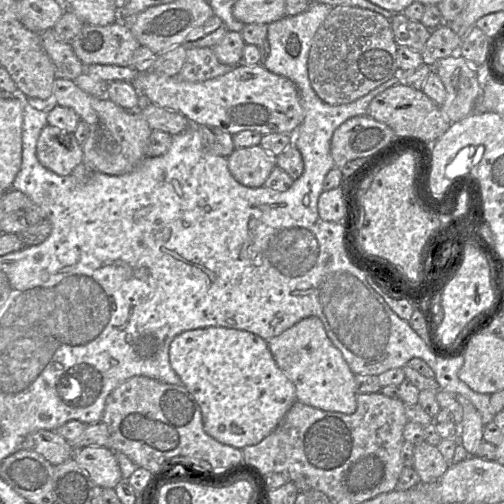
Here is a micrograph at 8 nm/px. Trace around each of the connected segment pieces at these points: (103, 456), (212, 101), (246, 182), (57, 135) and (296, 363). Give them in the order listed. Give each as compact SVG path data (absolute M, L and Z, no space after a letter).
M86 446L75 450L74 459L101 488L114 489L123 480L115 452L101 446Z
M241 63L230 72L203 82L183 81L149 70L138 72L131 83L138 94L147 96L152 104L182 114L192 125L220 128L231 135L244 130L261 135L292 135L304 118L296 85L290 79L268 71L263 64L248 66Z
M259 144L234 149L227 157L228 169L240 184L248 187L261 187L276 166L276 156Z
M47 124L37 141L37 157L44 167L65 176L83 162L83 149L74 133Z
M318 317L303 318L281 334L268 339L267 343L276 364L294 384L297 401L323 411L348 415L356 411L355 374L327 336Z

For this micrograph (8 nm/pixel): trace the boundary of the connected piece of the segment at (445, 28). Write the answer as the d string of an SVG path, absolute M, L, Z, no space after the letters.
M445 23L431 30L431 35L421 52L423 63L428 66L443 58L456 54L460 50L461 35Z

